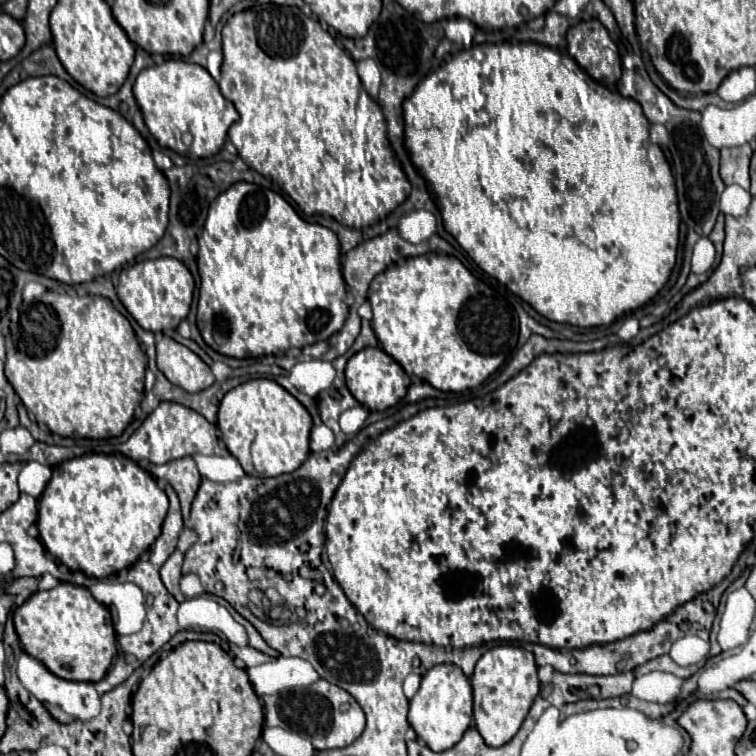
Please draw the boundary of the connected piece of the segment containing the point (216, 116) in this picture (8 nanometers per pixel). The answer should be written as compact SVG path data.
M166 60L162 64L144 68L134 82L134 96L150 134L162 148L174 150L180 156L180 136L184 132L190 132L194 138L192 146L188 148L188 156L210 158L224 146L228 128L238 120L234 104L220 94L220 88L208 70L184 60Z

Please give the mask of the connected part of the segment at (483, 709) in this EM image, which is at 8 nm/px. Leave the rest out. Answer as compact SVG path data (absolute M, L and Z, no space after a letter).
M494 646L478 660L470 678L474 690L474 726L488 746L506 744L522 726L534 698L540 690L534 654L522 646Z

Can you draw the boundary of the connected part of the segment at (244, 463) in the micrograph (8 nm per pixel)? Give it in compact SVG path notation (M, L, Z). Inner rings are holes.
M258 378L232 388L220 402L218 430L228 452L250 476L274 478L288 474L310 454L308 438L312 430L312 416L274 380Z

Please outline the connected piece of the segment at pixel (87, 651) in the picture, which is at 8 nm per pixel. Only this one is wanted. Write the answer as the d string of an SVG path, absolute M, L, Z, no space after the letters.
M60 582L52 590L32 594L14 612L14 626L24 650L64 680L100 682L118 652L118 636L110 610L88 588L70 582Z

